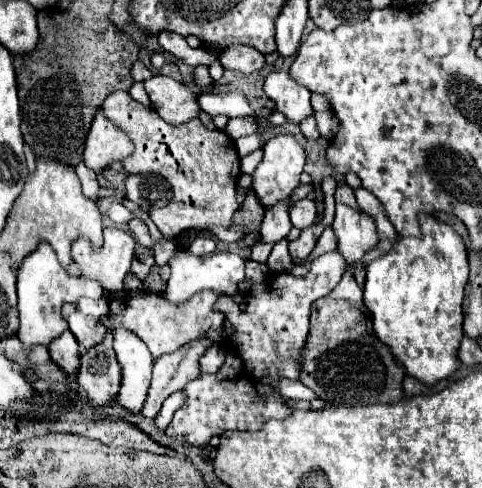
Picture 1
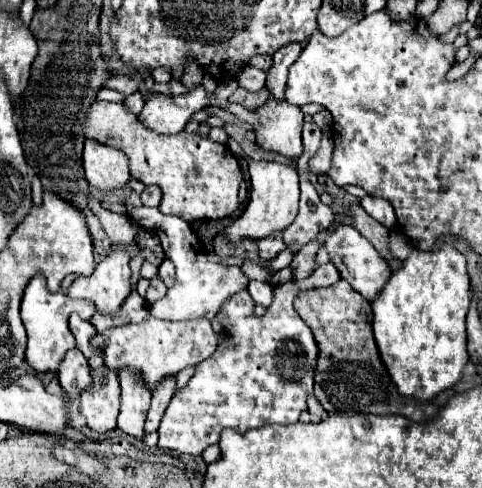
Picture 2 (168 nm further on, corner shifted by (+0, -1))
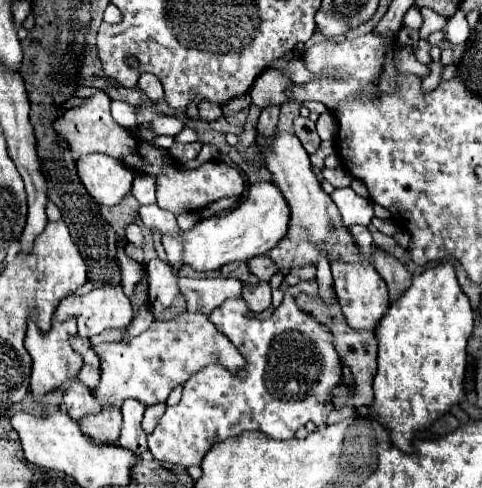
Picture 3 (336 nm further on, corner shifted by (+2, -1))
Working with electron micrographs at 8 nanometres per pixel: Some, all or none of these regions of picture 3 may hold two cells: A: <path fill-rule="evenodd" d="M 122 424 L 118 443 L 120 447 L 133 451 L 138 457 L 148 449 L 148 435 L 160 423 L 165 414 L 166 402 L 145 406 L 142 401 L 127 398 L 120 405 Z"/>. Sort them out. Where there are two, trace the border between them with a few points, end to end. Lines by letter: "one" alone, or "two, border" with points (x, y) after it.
A: two, border (146, 406), (141, 419), (141, 428), (147, 435)

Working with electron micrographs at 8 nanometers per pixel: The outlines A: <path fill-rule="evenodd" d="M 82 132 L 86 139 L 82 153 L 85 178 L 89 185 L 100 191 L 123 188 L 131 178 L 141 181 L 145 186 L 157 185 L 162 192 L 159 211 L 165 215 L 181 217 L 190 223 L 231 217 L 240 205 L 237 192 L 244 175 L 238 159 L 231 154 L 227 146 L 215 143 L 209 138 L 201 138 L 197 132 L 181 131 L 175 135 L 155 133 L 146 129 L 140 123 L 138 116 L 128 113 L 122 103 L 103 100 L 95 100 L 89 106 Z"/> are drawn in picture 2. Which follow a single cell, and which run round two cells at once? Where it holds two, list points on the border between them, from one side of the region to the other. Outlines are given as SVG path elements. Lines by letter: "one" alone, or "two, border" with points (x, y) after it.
A: two, border (86, 140), (96, 140), (105, 145), (118, 148), (128, 160), (128, 171), (131, 177)

